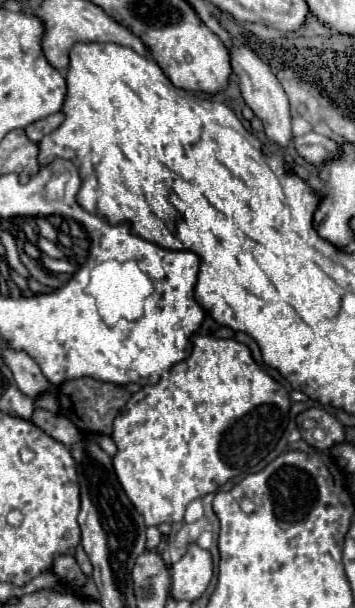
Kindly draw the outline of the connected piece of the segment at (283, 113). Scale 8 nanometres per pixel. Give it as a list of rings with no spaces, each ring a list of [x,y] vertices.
[[[234,44],[230,50],[230,64],[232,64],[232,72],[238,74],[238,80],[240,80],[240,92],[242,92],[242,98],[246,102],[246,106],[252,108],[252,112],[262,120],[262,126],[264,126],[264,134],[266,138],[280,146],[280,148],[286,148],[292,140],[292,130],[290,130],[290,108],[288,108],[288,98],[286,98],[286,92],[282,90],[278,78],[272,74],[270,66],[264,64],[248,46],[244,44]]]

